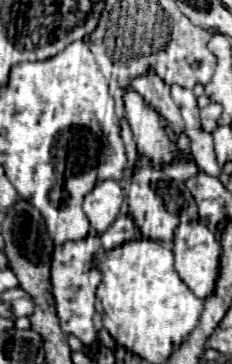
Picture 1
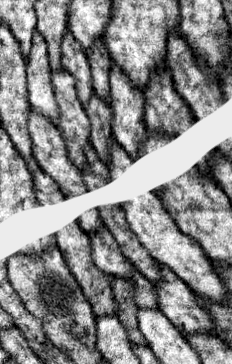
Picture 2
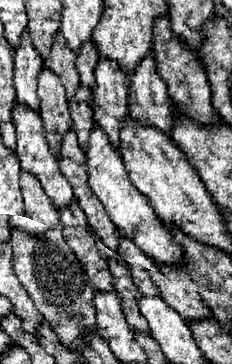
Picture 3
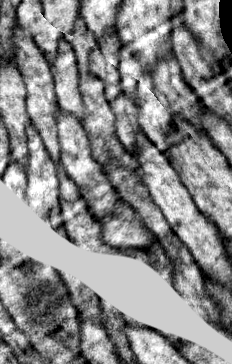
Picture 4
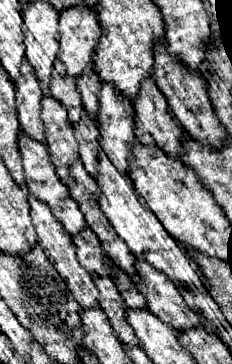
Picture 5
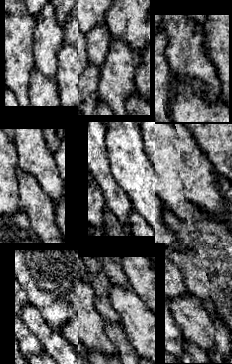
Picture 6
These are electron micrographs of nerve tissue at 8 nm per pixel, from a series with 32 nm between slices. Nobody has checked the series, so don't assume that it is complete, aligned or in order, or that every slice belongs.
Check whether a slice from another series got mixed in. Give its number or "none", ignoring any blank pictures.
1

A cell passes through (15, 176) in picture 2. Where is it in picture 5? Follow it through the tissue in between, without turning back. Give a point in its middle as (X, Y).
(14, 235)

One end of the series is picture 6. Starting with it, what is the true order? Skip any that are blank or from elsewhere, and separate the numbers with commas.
6, 3, 5, 4, 2

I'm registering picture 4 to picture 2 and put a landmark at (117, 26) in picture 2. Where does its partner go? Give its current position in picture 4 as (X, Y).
(127, 15)

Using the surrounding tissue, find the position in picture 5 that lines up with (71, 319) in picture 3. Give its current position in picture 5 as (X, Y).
(56, 334)

